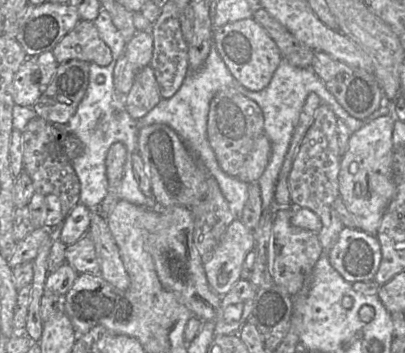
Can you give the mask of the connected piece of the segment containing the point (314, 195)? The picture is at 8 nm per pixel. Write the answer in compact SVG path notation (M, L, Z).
M326 104L316 109L314 122L306 132L288 176L291 204L312 210L321 221L319 240L325 251L329 250L344 228L335 208L334 201L339 197L341 153L337 131L338 117Z

